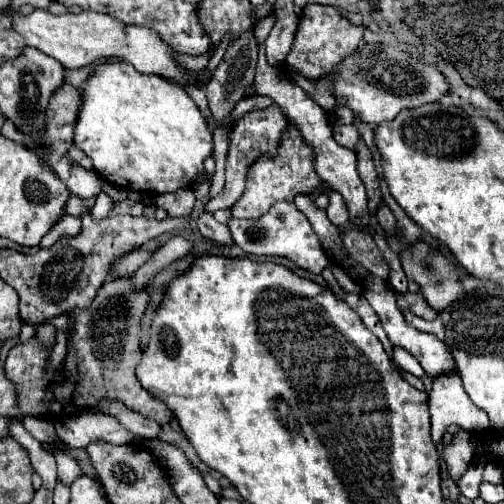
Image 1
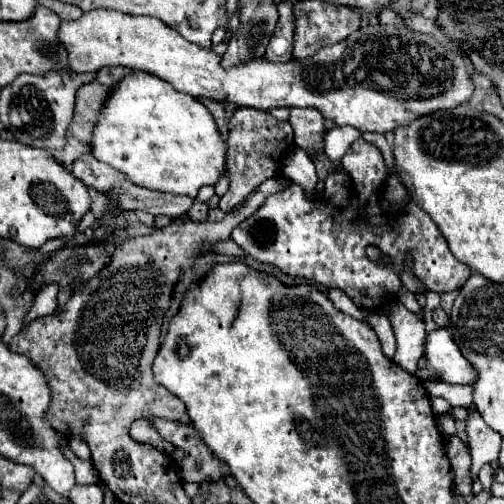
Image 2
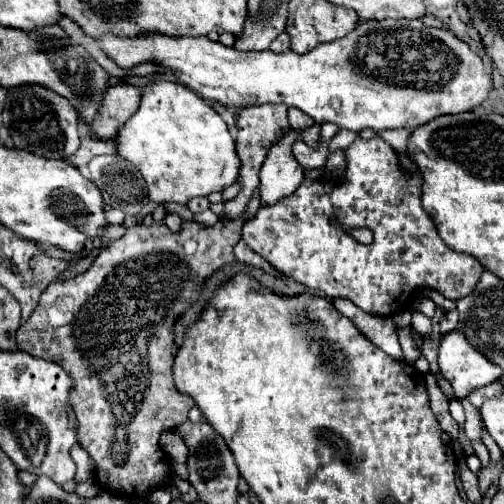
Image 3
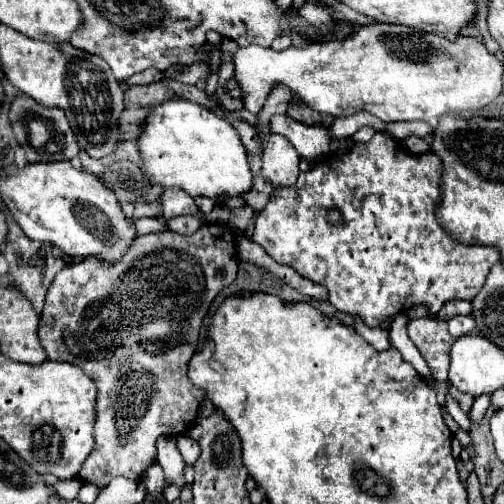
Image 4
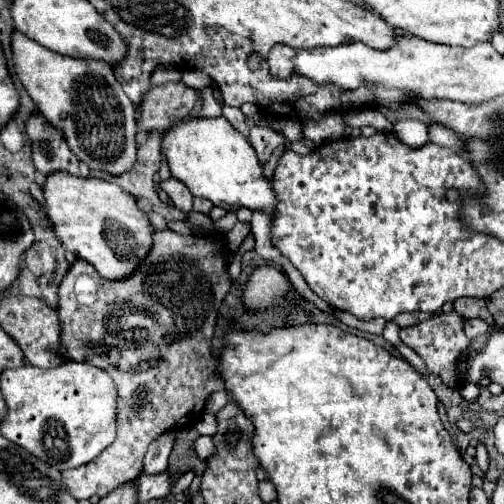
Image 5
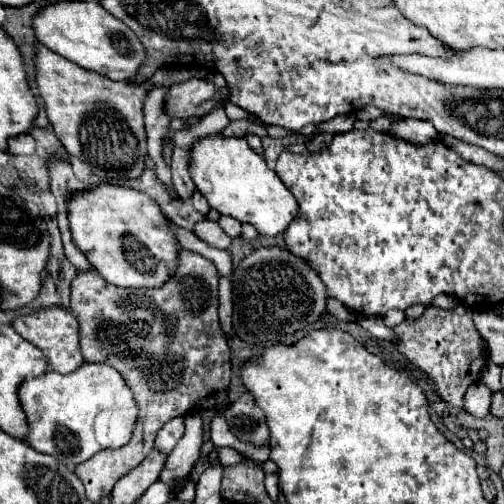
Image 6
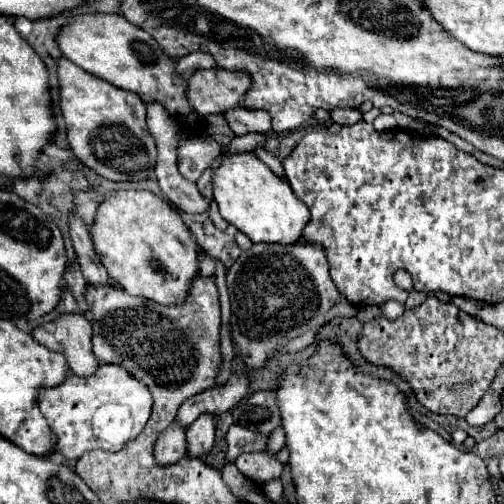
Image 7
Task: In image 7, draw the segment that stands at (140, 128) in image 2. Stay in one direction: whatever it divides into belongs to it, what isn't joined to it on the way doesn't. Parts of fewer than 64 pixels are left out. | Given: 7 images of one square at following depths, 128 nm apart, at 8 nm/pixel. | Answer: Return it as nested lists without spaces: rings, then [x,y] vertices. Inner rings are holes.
[[[252,152],[228,154],[228,160],[220,162],[212,176],[212,194],[222,218],[244,232],[252,242],[294,244],[300,240],[304,224],[310,220],[306,204],[294,196],[288,182],[276,176]]]

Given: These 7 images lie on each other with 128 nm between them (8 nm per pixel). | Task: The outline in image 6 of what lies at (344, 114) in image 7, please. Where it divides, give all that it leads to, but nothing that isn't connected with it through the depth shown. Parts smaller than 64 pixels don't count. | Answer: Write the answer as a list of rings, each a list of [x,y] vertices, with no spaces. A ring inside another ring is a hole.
[[[336,116],[332,118],[330,122],[324,122],[320,126],[316,126],[318,132],[324,132],[324,134],[340,134],[340,132],[348,132],[352,130],[352,124],[354,124],[354,116]]]

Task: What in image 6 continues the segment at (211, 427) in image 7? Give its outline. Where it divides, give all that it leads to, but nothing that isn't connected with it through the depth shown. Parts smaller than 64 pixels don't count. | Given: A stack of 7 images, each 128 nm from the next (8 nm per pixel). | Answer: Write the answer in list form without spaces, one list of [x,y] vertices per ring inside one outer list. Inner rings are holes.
[[[198,412],[186,416],[186,432],[176,448],[170,452],[164,464],[164,472],[160,472],[160,482],[174,486],[182,478],[186,478],[200,456],[202,446],[202,420]]]

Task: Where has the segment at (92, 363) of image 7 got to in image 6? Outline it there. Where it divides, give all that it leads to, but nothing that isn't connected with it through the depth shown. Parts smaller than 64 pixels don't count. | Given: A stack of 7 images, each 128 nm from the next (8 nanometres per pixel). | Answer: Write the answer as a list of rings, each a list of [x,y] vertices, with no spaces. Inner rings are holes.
[[[50,306],[50,308],[38,310],[38,312],[20,314],[12,320],[12,328],[24,340],[32,342],[36,348],[40,348],[44,352],[50,370],[56,370],[60,374],[68,374],[84,362],[80,348],[78,348],[78,320],[70,310],[64,310],[60,306]]]

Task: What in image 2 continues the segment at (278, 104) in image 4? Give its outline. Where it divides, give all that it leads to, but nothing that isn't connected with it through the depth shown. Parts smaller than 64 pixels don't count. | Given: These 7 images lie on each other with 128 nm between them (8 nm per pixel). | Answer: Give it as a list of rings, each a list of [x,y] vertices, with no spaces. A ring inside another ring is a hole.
[[[236,108],[228,122],[228,152],[226,152],[226,176],[230,178],[228,192],[220,198],[220,208],[230,212],[244,198],[254,192],[264,180],[274,176],[280,168],[280,160],[286,148],[294,142],[292,128],[286,120],[276,120],[268,112],[256,112],[254,108]]]

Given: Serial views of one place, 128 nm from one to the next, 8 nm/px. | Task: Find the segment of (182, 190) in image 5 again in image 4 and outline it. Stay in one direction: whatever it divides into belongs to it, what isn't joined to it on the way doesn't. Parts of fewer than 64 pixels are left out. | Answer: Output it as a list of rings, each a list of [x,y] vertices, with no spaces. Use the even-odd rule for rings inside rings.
[[[176,188],[162,192],[162,214],[164,214],[164,220],[186,214],[186,216],[194,216],[194,218],[202,220],[202,224],[206,224],[206,216],[198,210],[198,206],[194,204],[194,198]]]

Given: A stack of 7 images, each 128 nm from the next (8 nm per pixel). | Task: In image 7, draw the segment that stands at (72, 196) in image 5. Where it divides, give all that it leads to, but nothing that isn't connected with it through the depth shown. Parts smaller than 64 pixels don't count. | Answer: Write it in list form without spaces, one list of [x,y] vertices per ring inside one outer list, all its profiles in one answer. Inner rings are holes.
[[[118,190],[106,196],[96,210],[96,218],[88,228],[94,252],[102,266],[108,270],[110,278],[128,294],[142,296],[154,300],[158,304],[176,304],[182,302],[188,290],[190,280],[198,272],[198,244],[188,234],[186,224],[182,222],[178,210],[168,204],[164,198],[148,192],[148,190]]]

